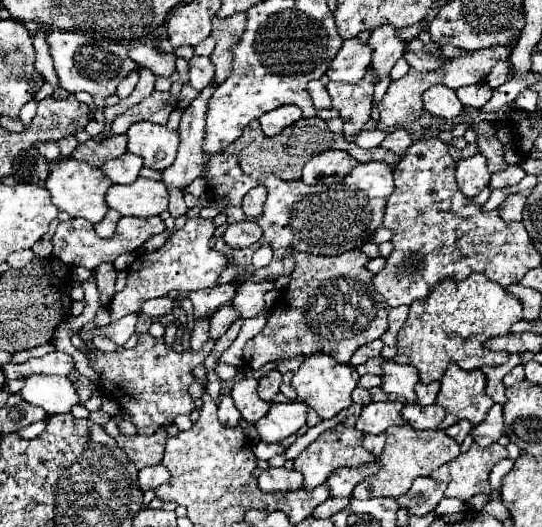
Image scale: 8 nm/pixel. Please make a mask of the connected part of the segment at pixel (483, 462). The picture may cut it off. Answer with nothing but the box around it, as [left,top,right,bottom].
[431,443,507,503]

